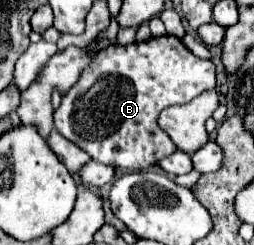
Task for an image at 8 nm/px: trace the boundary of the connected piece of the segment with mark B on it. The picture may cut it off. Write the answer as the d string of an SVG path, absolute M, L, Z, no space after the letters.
M172 35L152 37L144 43L136 41L130 45L110 45L94 55L90 65L82 71L80 81L62 97L62 103L54 113L54 125L68 141L84 149L94 161L130 171L148 169L150 165L156 165L162 157L170 155L176 149L172 139L156 123L160 111L170 105L190 103L202 91L214 89L214 71L216 67L210 59L198 59L192 51L184 47L178 37Z

